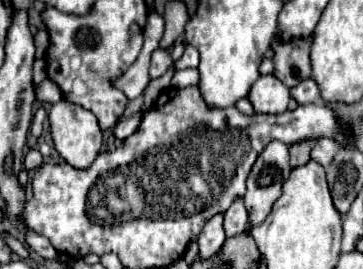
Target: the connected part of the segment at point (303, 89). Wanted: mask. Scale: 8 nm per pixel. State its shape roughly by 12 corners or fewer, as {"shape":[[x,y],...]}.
{"shape":[[307,78],[291,90],[297,104],[311,104],[319,88]]}

